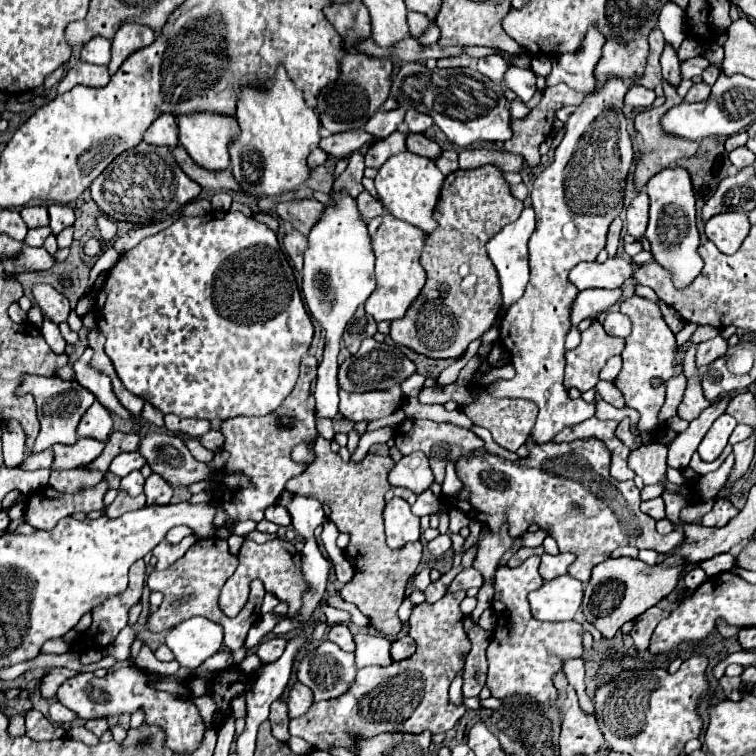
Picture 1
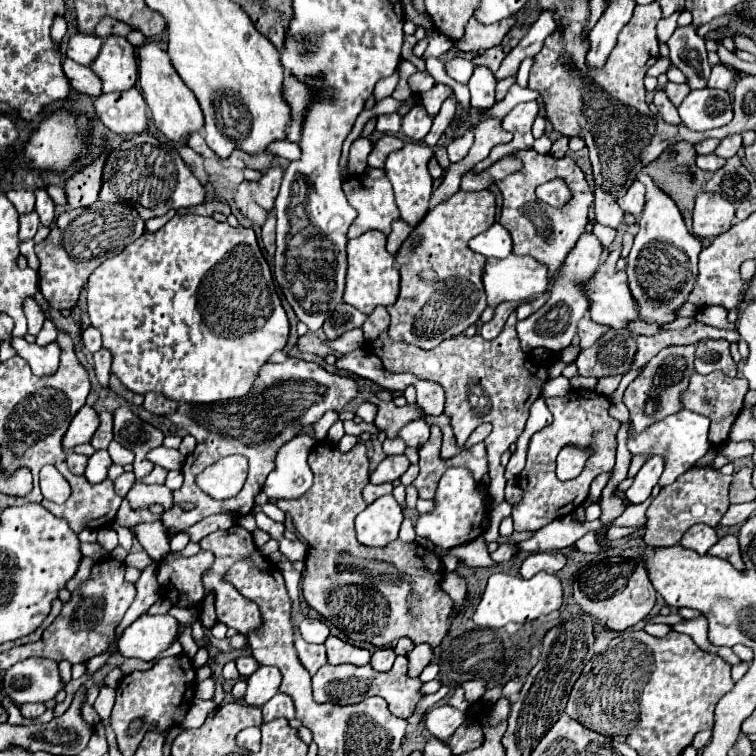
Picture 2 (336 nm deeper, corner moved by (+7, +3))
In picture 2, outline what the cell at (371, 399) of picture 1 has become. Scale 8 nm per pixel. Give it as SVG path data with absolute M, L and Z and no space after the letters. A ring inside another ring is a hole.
M288 358L282 364L264 364L258 380L254 382L254 388L236 400L224 400L216 404L180 404L174 414L168 418L188 430L196 440L198 446L194 454L186 456L186 462L182 466L184 484L180 490L174 490L174 504L170 510L162 514L162 520L166 526L174 530L186 530L192 524L214 516L214 514L232 514L232 516L246 516L254 508L256 494L262 492L266 476L274 470L274 456L282 444L286 444L290 438L294 438L302 428L312 426L316 420L324 416L328 410L340 412L350 400L354 400L360 394L360 388L354 378L340 376L324 370L316 362L306 362L300 358ZM230 454L242 454L248 458L250 470L248 480L242 488L242 492L228 500L212 500L208 494L204 494L196 486L196 476L212 466L214 462L230 456ZM190 502L194 508L184 510L182 504Z

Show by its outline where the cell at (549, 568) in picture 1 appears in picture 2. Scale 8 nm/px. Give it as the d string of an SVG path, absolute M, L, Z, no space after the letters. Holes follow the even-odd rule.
M536 552L530 554L522 566L520 566L520 576L522 578L532 578L538 572L548 572L548 574L556 574L558 570L562 570L566 564L566 558L560 552Z

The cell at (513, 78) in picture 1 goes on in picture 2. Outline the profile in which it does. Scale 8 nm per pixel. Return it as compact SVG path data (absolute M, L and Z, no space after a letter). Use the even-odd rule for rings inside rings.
M476 66L474 68L474 74L468 82L468 88L470 88L470 104L472 106L478 106L478 108L490 108L496 104L496 76L492 74L490 68L484 68L484 66Z

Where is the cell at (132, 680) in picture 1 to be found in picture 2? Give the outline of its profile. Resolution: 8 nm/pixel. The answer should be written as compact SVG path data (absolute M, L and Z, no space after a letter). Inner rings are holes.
M28 658L4 672L2 686L12 702L24 704L50 702L60 690L64 690L66 684L60 678L60 668L56 660Z

